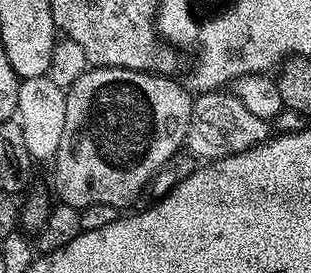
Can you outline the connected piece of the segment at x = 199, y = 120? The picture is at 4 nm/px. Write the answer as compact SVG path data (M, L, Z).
M207 90L194 97L191 105L191 124L187 127L185 148L199 162L214 162L224 156L236 156L255 144L268 139L268 121L253 114L235 94L227 90Z

